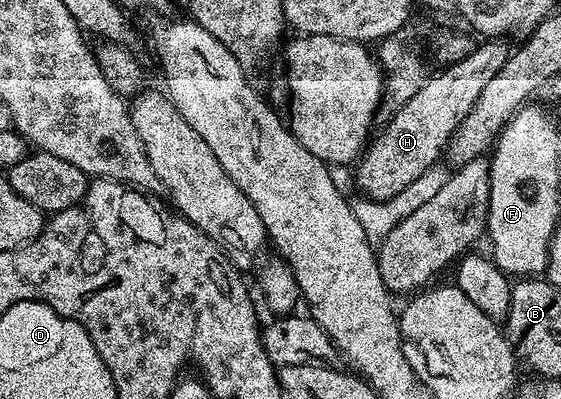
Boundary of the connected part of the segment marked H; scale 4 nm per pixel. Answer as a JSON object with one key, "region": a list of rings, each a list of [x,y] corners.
{"region":[[[488,38],[480,43],[466,58],[447,65],[442,70],[444,72],[435,73],[425,80],[417,94],[399,105],[384,130],[373,137],[354,172],[355,187],[360,188],[367,199],[389,200],[441,159],[449,138],[473,109],[483,87],[511,56],[512,46],[509,46],[507,39]]]}

